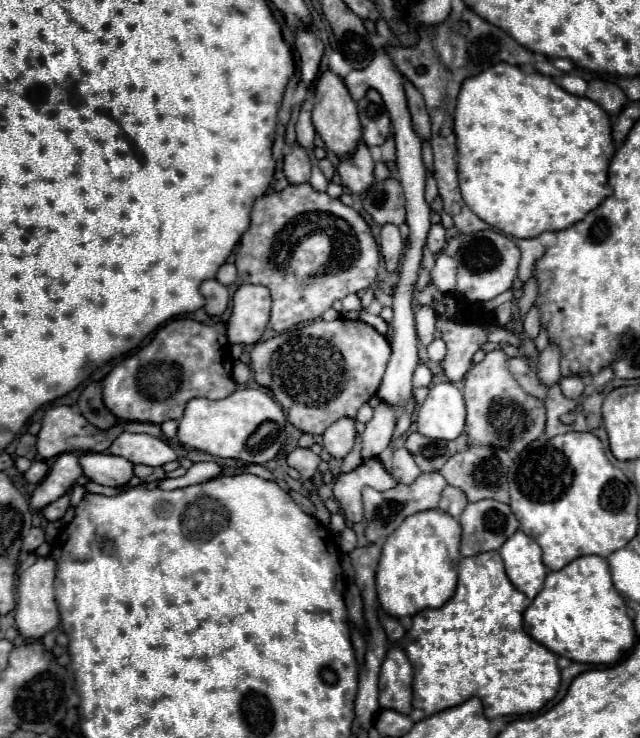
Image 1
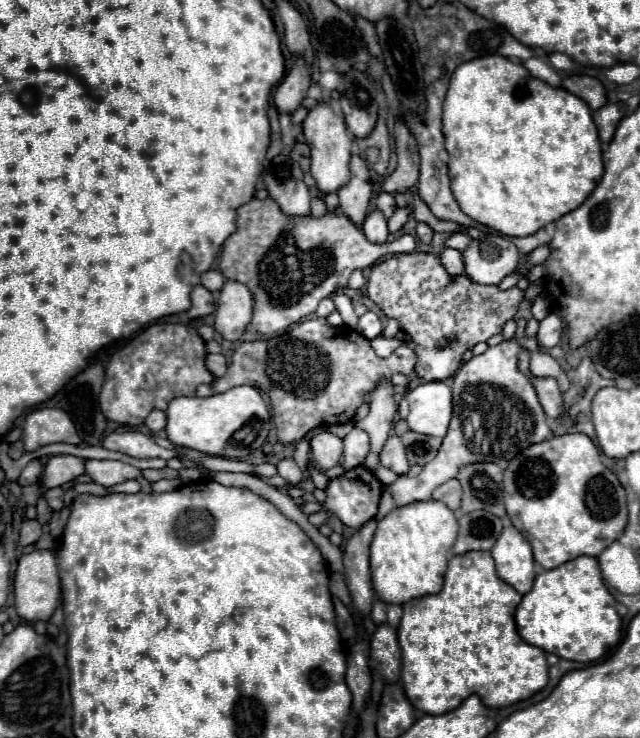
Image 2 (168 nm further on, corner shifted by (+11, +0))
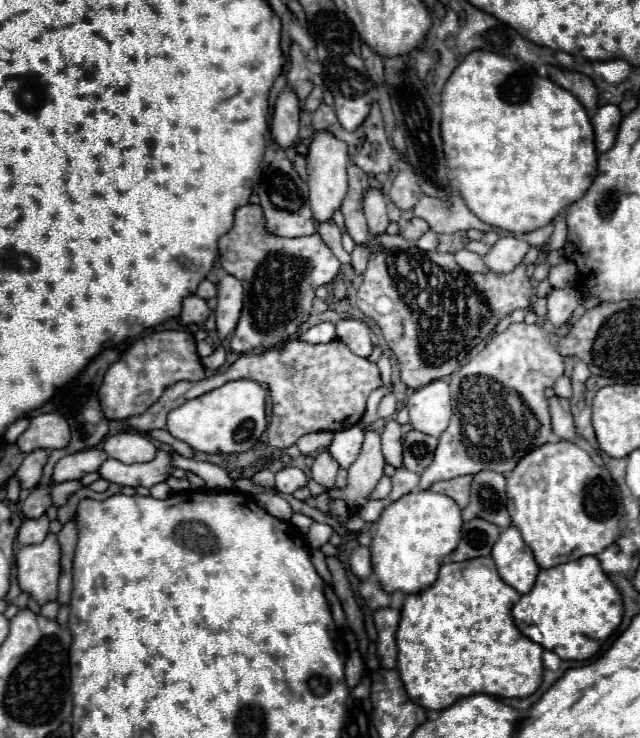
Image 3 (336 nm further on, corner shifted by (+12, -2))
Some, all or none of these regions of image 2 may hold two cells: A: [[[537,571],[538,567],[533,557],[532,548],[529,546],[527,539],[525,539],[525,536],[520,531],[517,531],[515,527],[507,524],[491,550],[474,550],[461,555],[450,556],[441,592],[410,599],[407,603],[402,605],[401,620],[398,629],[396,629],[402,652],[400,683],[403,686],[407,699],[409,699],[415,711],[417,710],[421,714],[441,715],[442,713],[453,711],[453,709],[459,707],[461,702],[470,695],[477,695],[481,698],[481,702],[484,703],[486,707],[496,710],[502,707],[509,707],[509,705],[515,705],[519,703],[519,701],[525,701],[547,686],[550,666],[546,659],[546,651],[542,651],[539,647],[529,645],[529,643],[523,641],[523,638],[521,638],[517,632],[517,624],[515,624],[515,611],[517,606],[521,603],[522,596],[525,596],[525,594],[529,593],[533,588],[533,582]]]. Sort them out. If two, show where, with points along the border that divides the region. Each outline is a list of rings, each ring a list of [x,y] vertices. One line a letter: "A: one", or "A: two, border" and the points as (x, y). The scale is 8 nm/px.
A: two, border (490, 550), (496, 574), (512, 586), (521, 596)

